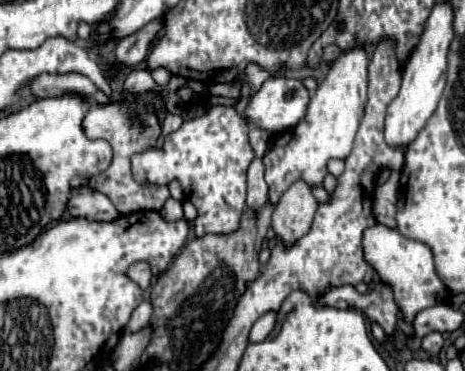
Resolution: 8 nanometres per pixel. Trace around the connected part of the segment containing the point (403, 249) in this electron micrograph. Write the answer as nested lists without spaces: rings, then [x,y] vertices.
[[[377,222],[375,226],[371,226],[363,232],[363,252],[365,252],[367,264],[371,264],[375,268],[375,272],[379,274],[379,278],[393,288],[395,302],[401,308],[401,312],[405,314],[407,322],[411,322],[411,318],[415,318],[415,314],[419,310],[423,310],[427,306],[443,304],[447,300],[447,296],[449,296],[447,288],[435,274],[433,252],[427,244],[411,240],[411,238],[403,236],[399,230]]]

